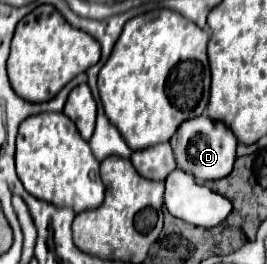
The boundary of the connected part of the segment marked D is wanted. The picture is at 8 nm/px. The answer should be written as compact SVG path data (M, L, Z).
M208 115L194 117L192 121L182 123L182 127L176 131L176 135L170 139L170 145L174 149L174 157L178 163L178 169L194 175L200 181L208 179L222 179L230 175L236 159L236 137L224 123L212 121Z

